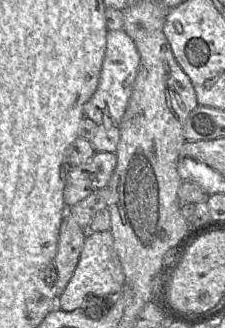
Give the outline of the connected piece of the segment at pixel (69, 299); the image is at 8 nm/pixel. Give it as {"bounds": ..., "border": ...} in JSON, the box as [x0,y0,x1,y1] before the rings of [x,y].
{"bounds":[58,231,124,312],"border":[[[85,231],[86,237],[83,244],[78,264],[64,292],[58,298],[58,307],[71,312],[84,307],[92,307],[97,302],[91,302],[90,297],[97,297],[95,301],[104,299],[107,295],[119,295],[124,284],[124,273],[121,263],[114,248],[113,236],[109,231]]]}

